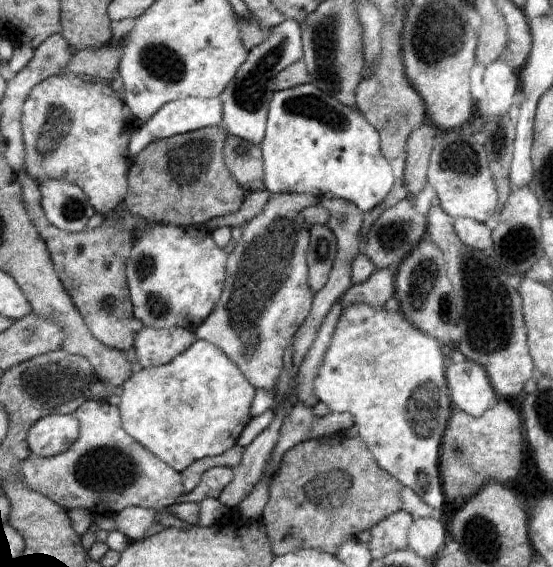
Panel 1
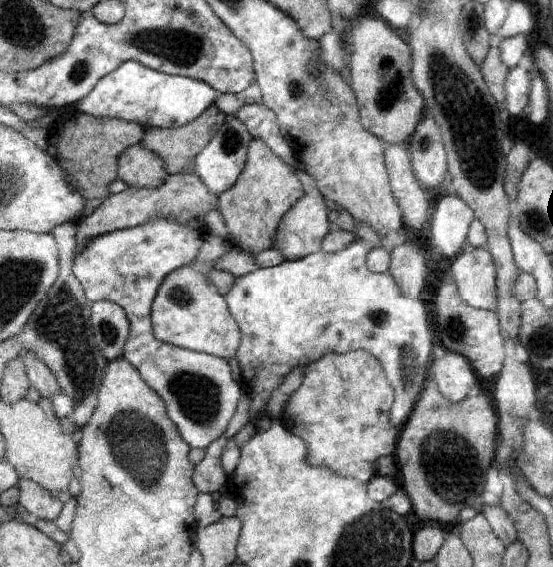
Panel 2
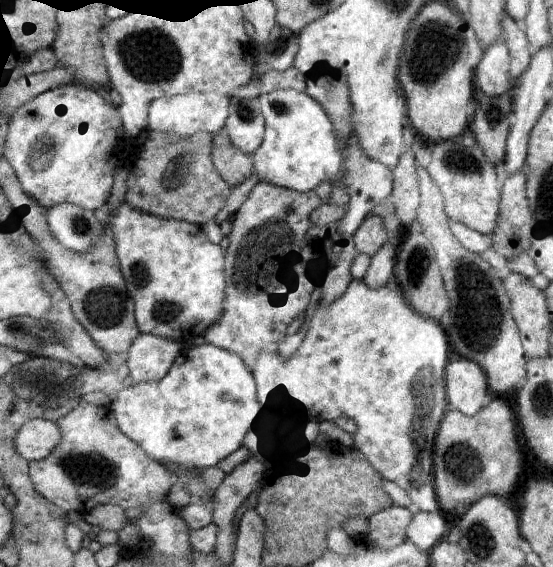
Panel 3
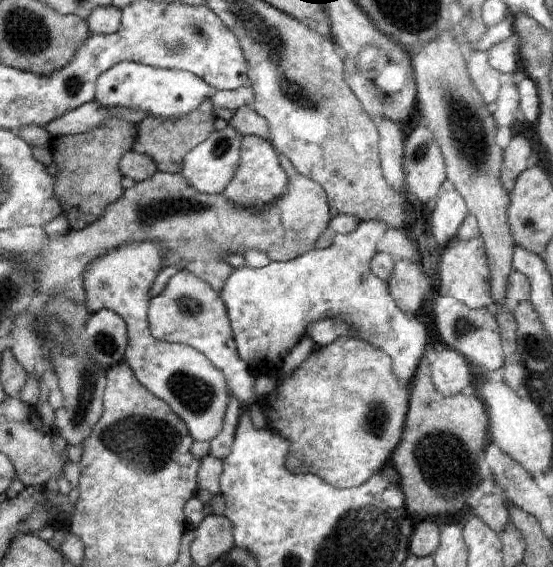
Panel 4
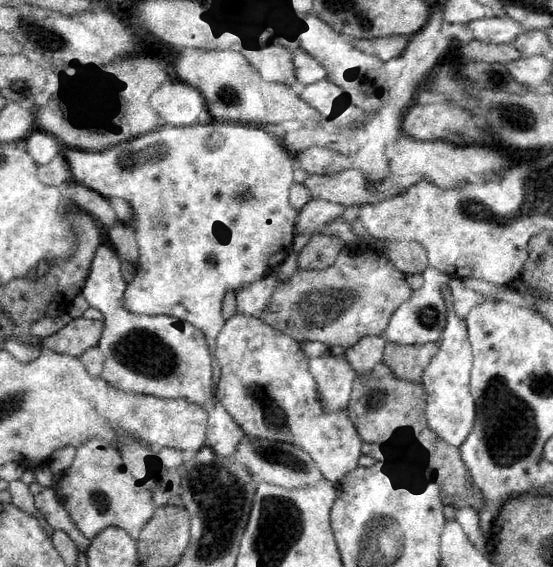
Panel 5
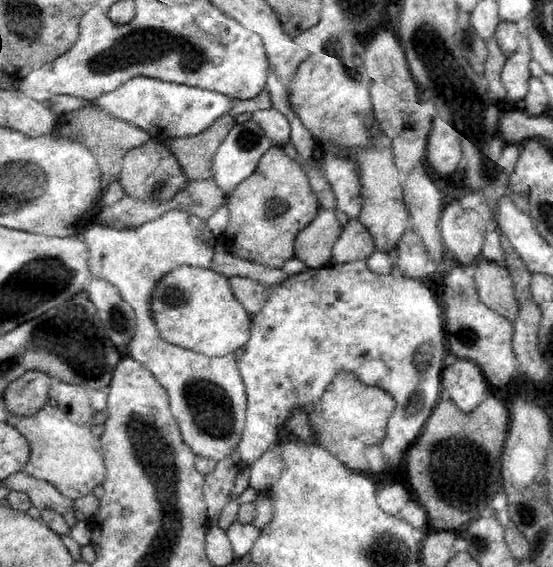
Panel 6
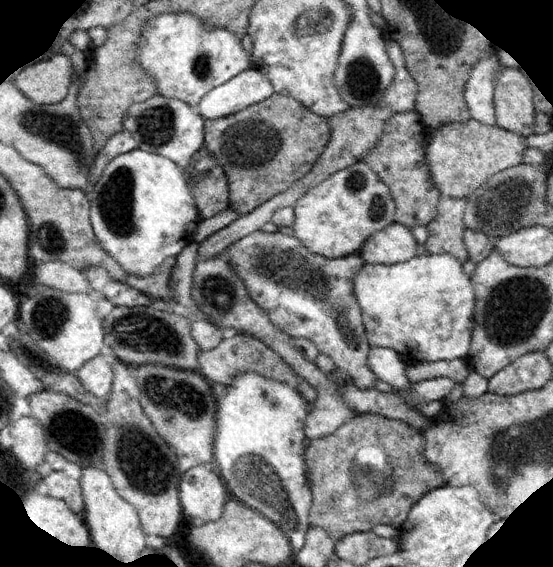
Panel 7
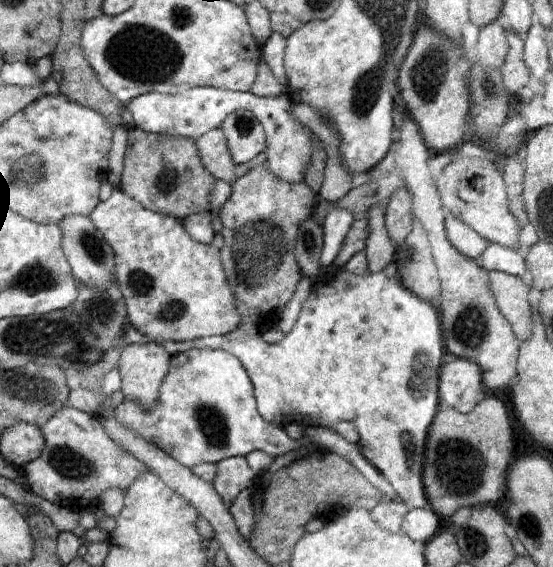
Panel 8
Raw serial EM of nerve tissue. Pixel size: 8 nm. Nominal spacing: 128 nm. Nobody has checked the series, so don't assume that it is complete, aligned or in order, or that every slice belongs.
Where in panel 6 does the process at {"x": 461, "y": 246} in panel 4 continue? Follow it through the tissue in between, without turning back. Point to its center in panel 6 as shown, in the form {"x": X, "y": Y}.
{"x": 496, "y": 286}

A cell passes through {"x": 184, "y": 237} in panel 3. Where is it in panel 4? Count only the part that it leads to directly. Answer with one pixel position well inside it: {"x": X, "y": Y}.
{"x": 189, "y": 311}

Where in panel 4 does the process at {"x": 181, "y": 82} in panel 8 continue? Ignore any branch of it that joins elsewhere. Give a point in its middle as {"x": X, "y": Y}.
{"x": 167, "y": 35}

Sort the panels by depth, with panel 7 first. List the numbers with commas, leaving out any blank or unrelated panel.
7, 1, 3, 8, 5, 6, 2, 4

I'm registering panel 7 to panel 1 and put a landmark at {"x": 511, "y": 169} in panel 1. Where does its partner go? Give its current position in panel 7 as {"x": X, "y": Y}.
{"x": 26, "y": 359}

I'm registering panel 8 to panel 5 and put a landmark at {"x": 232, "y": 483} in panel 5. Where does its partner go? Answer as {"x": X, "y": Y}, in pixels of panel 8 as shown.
{"x": 77, "y": 326}

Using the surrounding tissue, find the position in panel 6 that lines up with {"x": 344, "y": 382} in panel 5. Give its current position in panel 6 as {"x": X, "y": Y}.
{"x": 187, "y": 218}

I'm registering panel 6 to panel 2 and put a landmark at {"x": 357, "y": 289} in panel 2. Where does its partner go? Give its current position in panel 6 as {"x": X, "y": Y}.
{"x": 366, "y": 293}

